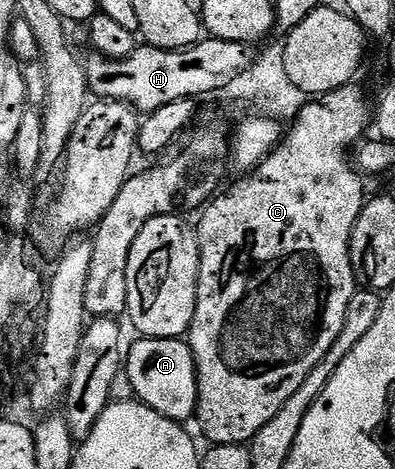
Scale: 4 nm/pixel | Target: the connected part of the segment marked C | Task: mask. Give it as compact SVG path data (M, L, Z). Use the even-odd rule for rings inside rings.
M353 83L345 84L342 88L338 88L334 92L328 92L321 98L314 98L307 102L301 110L299 110L298 116L294 117L292 123L285 129L284 139L279 143L278 147L273 152L269 152L266 155L266 159L258 165L257 168L253 169L242 181L239 182L235 188L230 188L226 193L223 191L221 194L215 195L213 199L209 201L201 209L200 215L202 215L202 221L199 222L198 228L196 224L196 235L198 238L198 249L202 257L200 258L200 274L198 275L198 297L196 298L196 314L192 318L190 323L190 331L188 333L188 343L192 350L192 358L194 359L194 365L196 366L196 378L198 379L198 411L196 413L196 424L202 427L204 435L210 439L211 445L215 444L240 444L245 445L247 442L253 440L254 435L257 434L260 429L267 422L272 422L272 418L276 418L276 414L280 410L280 406L284 406L284 402L288 402L288 398L292 398L292 394L296 394L296 390L300 390L300 386L304 386L304 378L308 378L308 374L312 374L312 370L316 370L316 366L320 362L320 358L324 358L324 354L328 354L328 350L332 350L332 342L336 342L336 338L340 338L340 330L344 330L344 318L348 314L348 302L352 302L356 291L356 269L352 258L350 257L350 235L352 230L356 226L356 222L360 218L362 213L362 207L366 205L368 199L368 193L366 188L362 185L363 177L360 175L357 167L352 163L346 155L351 155L352 149L367 135L368 129L372 124L372 104L366 101L366 96L361 92L360 89L354 88Z

